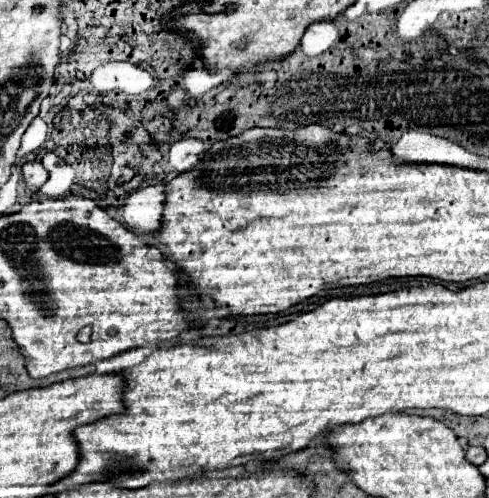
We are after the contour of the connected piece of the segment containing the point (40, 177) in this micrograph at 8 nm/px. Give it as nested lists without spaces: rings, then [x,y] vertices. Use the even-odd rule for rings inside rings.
[[[31,161],[31,163],[25,163],[23,167],[23,179],[29,187],[33,189],[39,189],[45,181],[47,181],[47,171],[43,169],[43,165],[39,161]]]

